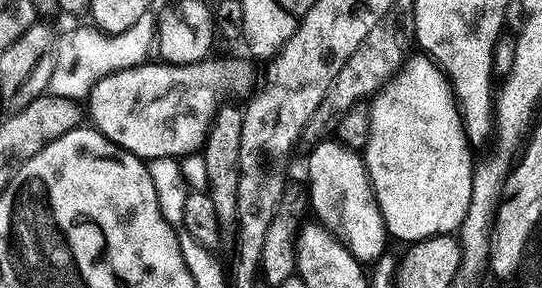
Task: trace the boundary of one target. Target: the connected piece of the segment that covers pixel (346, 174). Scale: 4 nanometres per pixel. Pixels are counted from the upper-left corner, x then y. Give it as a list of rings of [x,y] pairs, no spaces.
[[[331,137],[314,144],[310,151],[305,191],[309,196],[310,210],[315,210],[314,218],[328,231],[332,231],[360,263],[371,265],[384,258],[386,251],[383,250],[389,244],[387,223],[377,205],[375,190],[367,175],[367,165],[363,162],[362,154]]]

